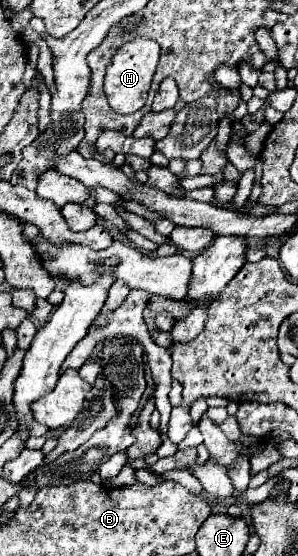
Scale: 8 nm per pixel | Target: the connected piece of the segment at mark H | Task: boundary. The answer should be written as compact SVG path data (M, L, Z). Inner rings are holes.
M138 36L138 38L130 40L118 48L118 52L114 54L114 58L106 70L106 82L104 82L104 92L106 92L108 102L110 102L114 112L132 114L146 104L148 90L150 90L158 60L160 60L160 48L150 38Z

